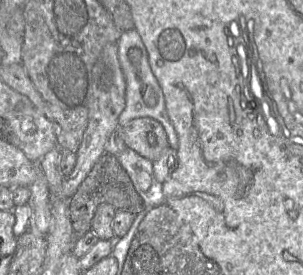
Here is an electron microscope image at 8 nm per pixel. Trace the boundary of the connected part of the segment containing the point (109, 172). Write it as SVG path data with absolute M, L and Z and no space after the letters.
M107 152L98 159L76 192L69 199L70 219L75 239L81 238L91 231L95 211L102 203L112 205L115 211L129 212L133 215L146 211L145 203L135 190L129 175L117 158Z

